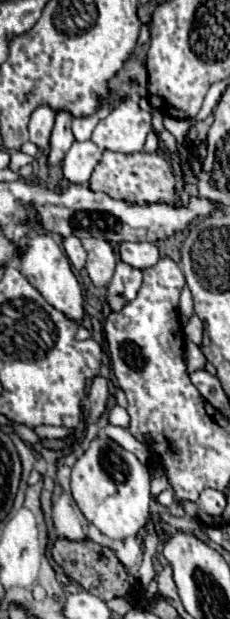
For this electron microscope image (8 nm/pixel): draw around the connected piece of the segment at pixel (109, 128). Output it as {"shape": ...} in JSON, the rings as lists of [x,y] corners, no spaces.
{"shape":[[[126,100],[104,120],[98,122],[98,126],[92,132],[92,142],[102,152],[142,152],[146,136],[152,130],[151,119],[151,113],[144,112],[134,100]]]}

